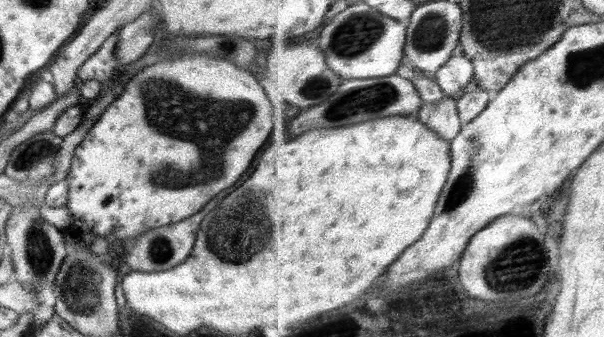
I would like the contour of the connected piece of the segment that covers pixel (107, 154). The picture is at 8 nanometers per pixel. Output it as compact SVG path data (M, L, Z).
M209 54L181 56L181 58L173 58L169 62L167 60L165 62L157 62L157 64L147 66L147 68L139 71L125 84L123 92L104 108L97 121L93 123L91 129L87 131L83 140L75 148L70 170L66 176L67 185L69 185L66 206L71 214L70 229L78 235L82 232L93 232L93 234L105 237L109 243L116 238L123 242L131 237L137 237L148 230L179 222L199 212L215 194L219 194L221 190L229 188L231 184L235 184L241 178L241 174L249 168L253 156L267 142L271 130L277 130L277 128L285 130L289 125L292 117L289 112L293 111L287 110L289 105L285 100L278 102L271 99L265 89L266 86L261 79L260 73L257 76L253 76L253 72L239 68L239 66L235 66L229 60L223 60L223 58L217 58L217 56L209 56Z

